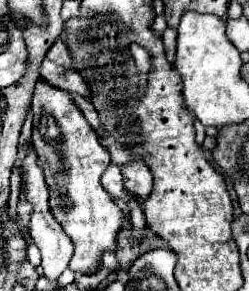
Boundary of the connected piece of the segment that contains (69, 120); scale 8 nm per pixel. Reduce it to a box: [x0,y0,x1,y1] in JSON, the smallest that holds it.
[31,79,123,275]

